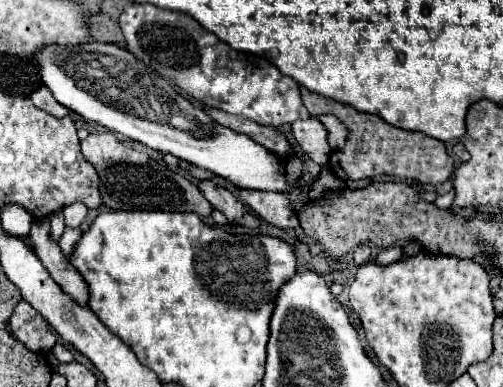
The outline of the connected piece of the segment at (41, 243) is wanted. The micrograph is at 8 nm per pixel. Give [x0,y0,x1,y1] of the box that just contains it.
[30,220,88,306]

